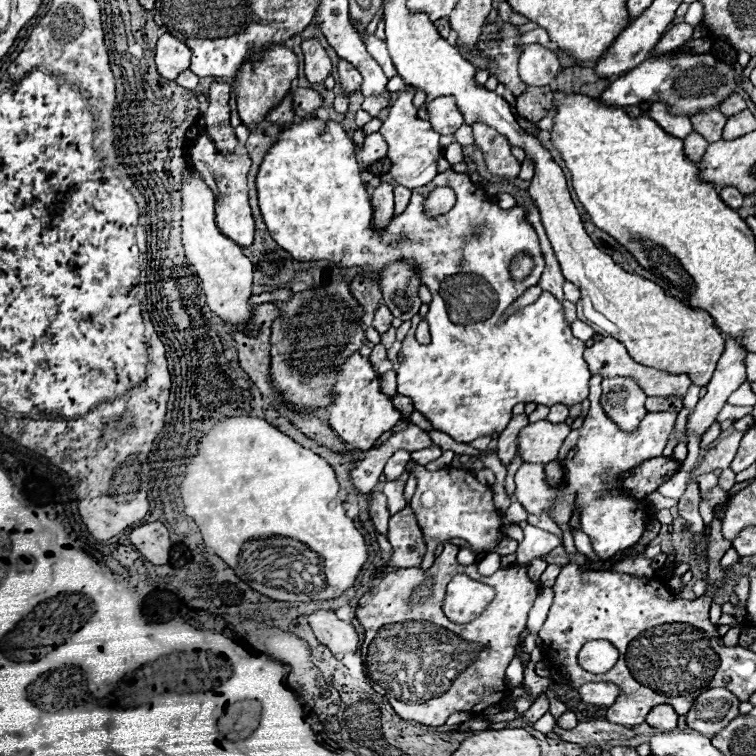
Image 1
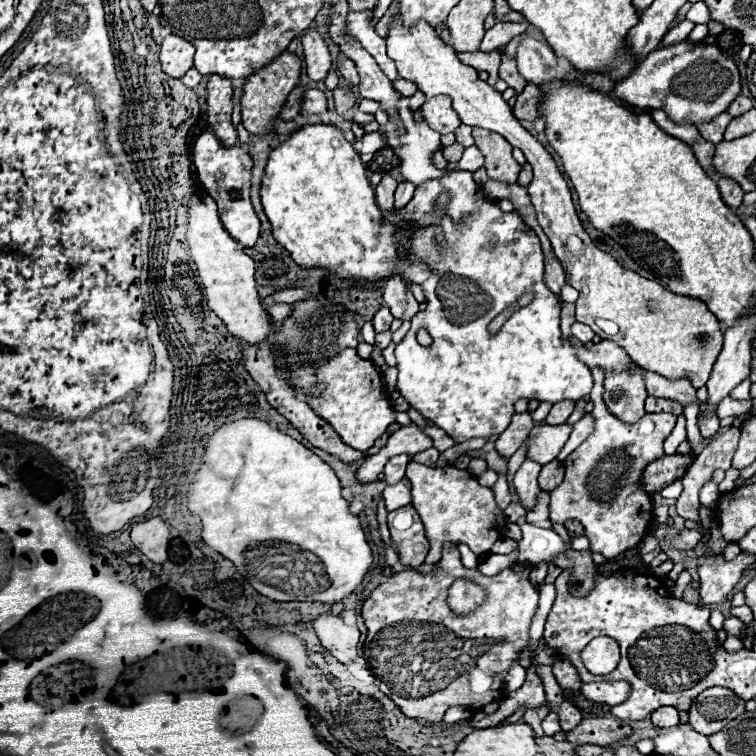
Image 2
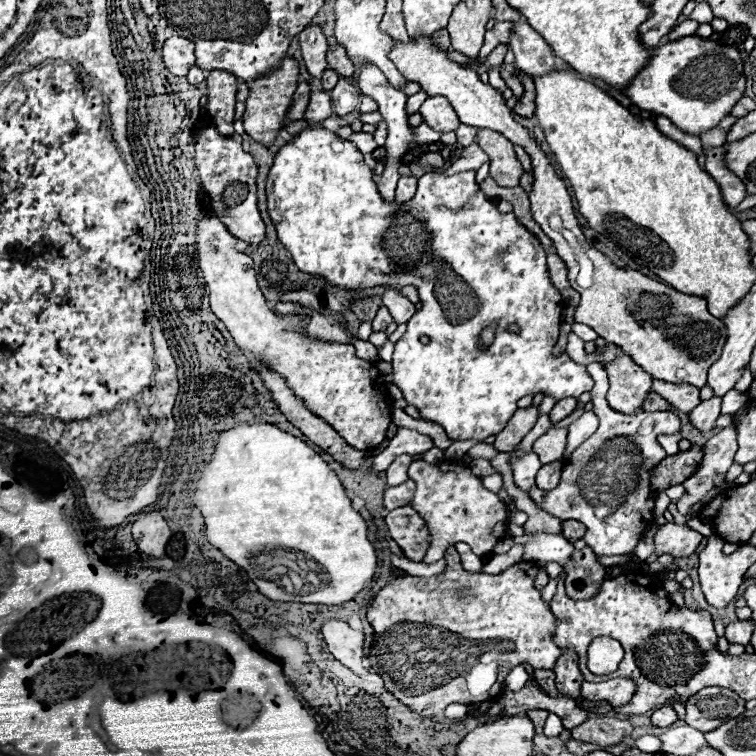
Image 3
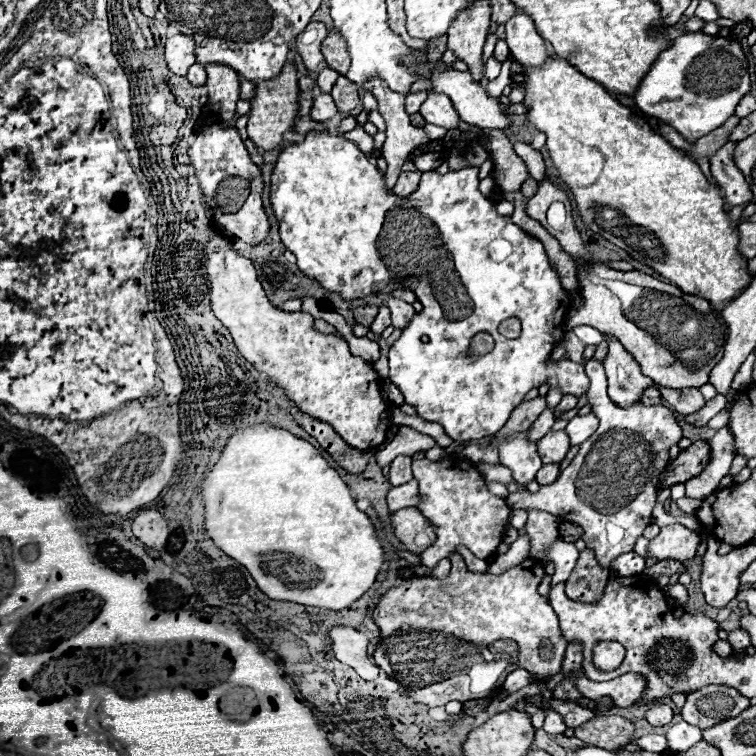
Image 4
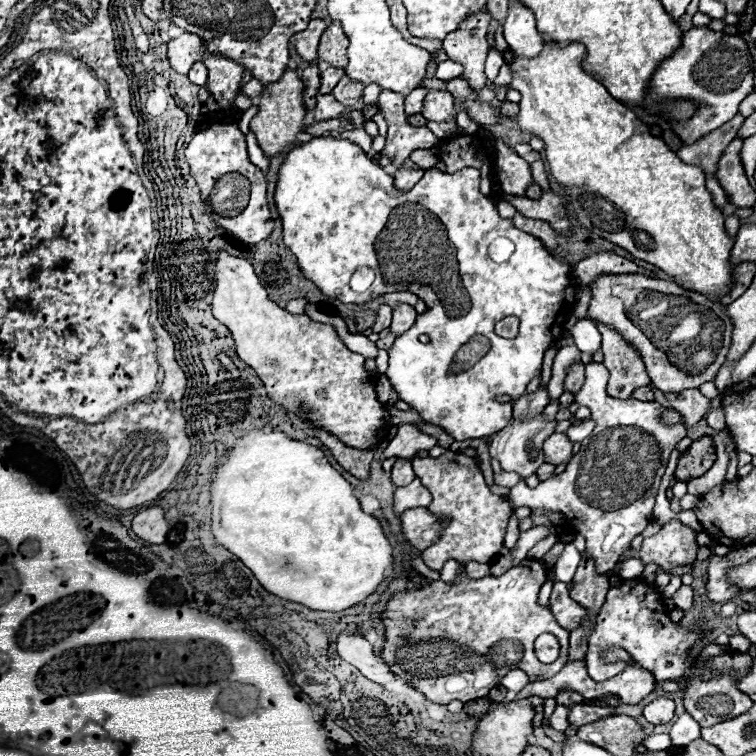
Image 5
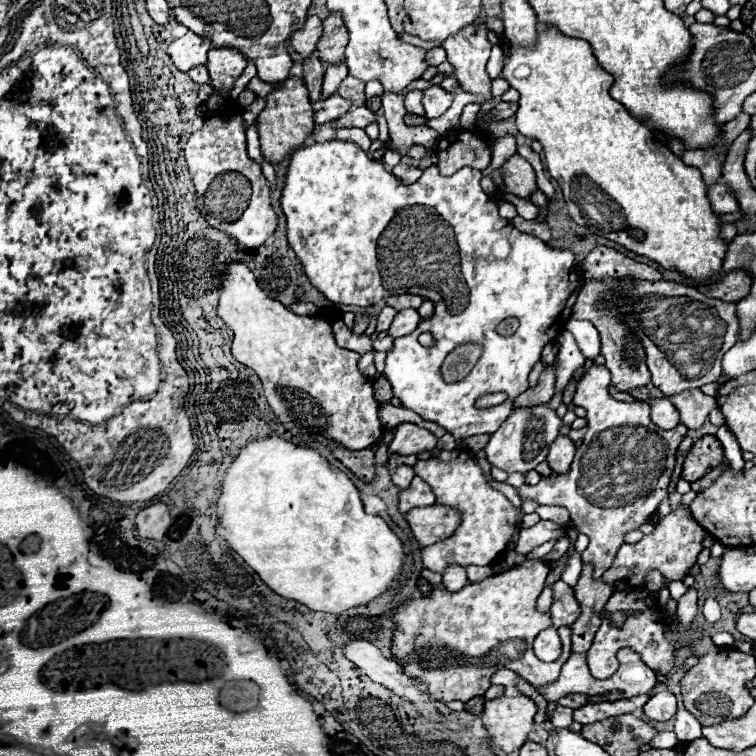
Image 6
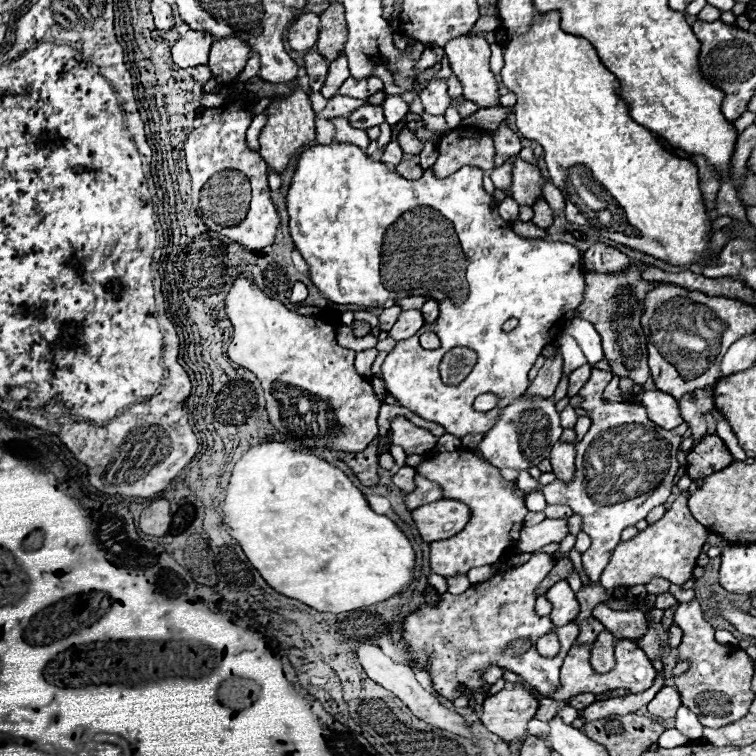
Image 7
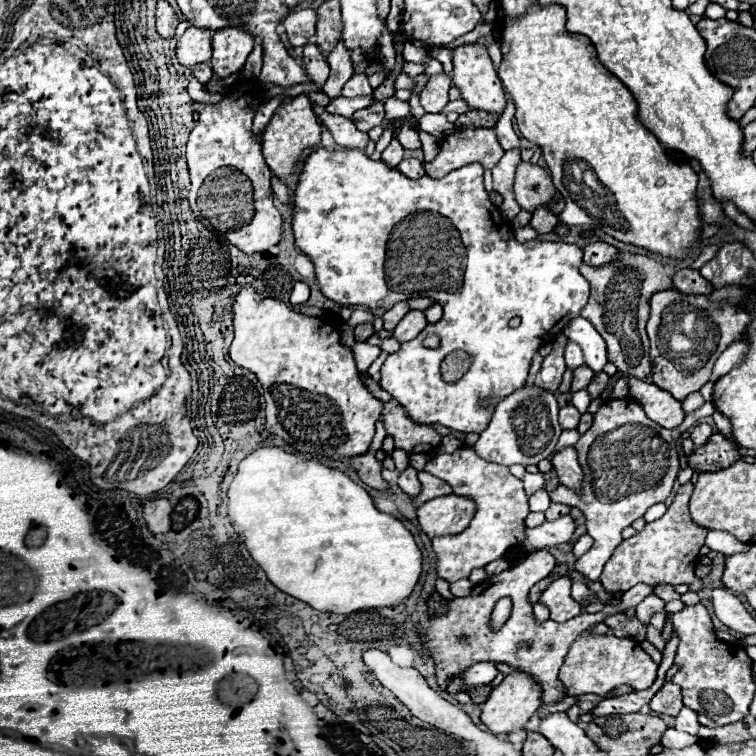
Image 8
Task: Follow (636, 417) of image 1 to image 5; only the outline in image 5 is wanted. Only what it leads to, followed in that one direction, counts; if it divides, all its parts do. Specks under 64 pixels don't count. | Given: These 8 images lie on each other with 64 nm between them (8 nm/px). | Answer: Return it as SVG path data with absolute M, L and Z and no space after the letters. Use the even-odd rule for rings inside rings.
M598 324L598 328L602 332L604 366L610 372L608 394L618 400L630 400L636 388L650 384L644 362L640 354L634 348L630 348L618 332L602 324Z

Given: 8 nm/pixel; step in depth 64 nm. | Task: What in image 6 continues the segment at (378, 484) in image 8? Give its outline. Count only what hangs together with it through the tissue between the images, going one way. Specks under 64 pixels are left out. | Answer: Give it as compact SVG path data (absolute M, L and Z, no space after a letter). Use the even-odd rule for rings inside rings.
M338 444L334 446L334 456L350 470L354 472L362 482L370 482L374 478L374 448L366 450L346 450Z

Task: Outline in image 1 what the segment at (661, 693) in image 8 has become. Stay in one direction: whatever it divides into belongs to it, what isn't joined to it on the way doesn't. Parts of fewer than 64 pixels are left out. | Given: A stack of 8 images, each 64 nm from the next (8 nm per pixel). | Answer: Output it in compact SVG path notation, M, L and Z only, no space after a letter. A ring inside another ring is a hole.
M666 704L654 706L646 716L646 724L658 730L674 730L676 722L678 722L678 714L674 712L672 706L666 706Z

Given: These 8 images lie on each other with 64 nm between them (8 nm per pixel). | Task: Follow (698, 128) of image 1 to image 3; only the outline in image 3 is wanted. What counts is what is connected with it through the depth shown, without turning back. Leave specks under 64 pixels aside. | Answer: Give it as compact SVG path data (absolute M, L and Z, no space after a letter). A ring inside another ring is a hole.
M726 116L718 122L718 126L710 128L708 132L702 132L702 146L708 148L708 146L722 146L726 144L726 130L734 124L734 116Z

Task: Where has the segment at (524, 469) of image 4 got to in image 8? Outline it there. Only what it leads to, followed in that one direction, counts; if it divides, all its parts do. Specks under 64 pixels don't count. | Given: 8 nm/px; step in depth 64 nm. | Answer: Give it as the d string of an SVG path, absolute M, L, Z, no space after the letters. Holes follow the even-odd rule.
M526 384L522 390L506 396L506 400L502 400L496 406L490 426L484 432L480 432L474 450L480 458L494 464L530 466L538 464L554 452L560 434L562 428L558 424L558 402L554 394L532 384Z

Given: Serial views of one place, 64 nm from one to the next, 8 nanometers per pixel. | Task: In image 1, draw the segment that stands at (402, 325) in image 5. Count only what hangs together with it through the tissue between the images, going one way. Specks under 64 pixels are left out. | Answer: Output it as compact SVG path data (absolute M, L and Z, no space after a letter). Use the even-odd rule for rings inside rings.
M410 260L388 264L380 274L382 300L400 320L410 320L414 314L418 314L422 306L422 300L418 298L420 282L414 280L416 268L412 266Z

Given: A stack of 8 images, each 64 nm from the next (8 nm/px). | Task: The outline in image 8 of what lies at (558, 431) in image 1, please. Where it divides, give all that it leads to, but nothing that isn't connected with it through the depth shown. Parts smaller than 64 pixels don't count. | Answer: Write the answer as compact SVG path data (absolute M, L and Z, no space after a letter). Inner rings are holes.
M566 446L562 450L558 450L552 458L552 464L554 464L554 470L558 474L558 480L560 484L568 486L568 488L578 488L580 482L582 482L582 468L578 464L578 458L576 458L576 450L572 446Z

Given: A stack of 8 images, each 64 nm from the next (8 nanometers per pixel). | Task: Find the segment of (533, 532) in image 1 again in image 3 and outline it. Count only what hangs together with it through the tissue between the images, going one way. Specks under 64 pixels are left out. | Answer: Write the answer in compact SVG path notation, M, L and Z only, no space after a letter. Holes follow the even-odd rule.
M524 534L524 554L522 558L536 565L544 565L547 562L566 564L574 552L574 546L562 536L562 534Z

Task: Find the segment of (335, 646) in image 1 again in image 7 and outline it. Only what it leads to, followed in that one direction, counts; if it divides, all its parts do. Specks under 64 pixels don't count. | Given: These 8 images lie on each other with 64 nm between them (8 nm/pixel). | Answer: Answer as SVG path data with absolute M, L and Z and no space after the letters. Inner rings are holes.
M368 642L360 644L360 646L354 650L354 654L356 654L360 666L364 668L364 672L368 674L368 678L374 680L374 682L378 682L380 686L384 686L384 688L390 690L392 694L396 694L402 702L406 702L406 706L408 706L420 720L424 720L424 722L428 722L428 724L432 724L432 726L436 726L436 728L448 730L448 732L452 732L452 734L460 734L460 736L464 736L464 738L476 738L476 736L470 732L470 726L464 722L464 718L462 718L460 714L456 714L452 708L444 708L444 706L438 702L436 694L424 690L424 688L416 682L416 676L414 676L414 672L410 670L410 666L392 662L388 656L382 654L382 650L380 650L378 646L368 644Z

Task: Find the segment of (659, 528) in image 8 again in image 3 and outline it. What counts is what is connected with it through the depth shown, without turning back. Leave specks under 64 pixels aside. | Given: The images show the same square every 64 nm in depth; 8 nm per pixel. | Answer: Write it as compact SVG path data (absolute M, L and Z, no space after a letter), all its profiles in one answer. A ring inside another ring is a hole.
M666 524L666 528L660 528L654 536L656 554L672 554L672 556L690 556L696 552L700 540L704 536L696 530L690 530L686 526L678 524Z

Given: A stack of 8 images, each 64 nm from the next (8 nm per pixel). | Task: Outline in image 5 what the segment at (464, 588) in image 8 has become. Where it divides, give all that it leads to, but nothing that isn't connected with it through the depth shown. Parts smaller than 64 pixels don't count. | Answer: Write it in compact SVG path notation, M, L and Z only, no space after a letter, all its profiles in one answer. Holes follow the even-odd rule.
M448 560L440 570L440 580L442 582L452 582L458 572L460 572L460 564L456 560Z

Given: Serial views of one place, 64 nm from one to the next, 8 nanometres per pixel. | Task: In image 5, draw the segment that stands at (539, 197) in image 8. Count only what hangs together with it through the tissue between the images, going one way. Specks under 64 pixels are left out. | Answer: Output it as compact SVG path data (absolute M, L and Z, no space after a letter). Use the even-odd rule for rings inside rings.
M496 140L494 142L494 150L496 150L496 178L502 186L502 190L506 194L512 196L524 196L526 188L532 182L532 170L528 166L526 160L522 160L504 140Z

